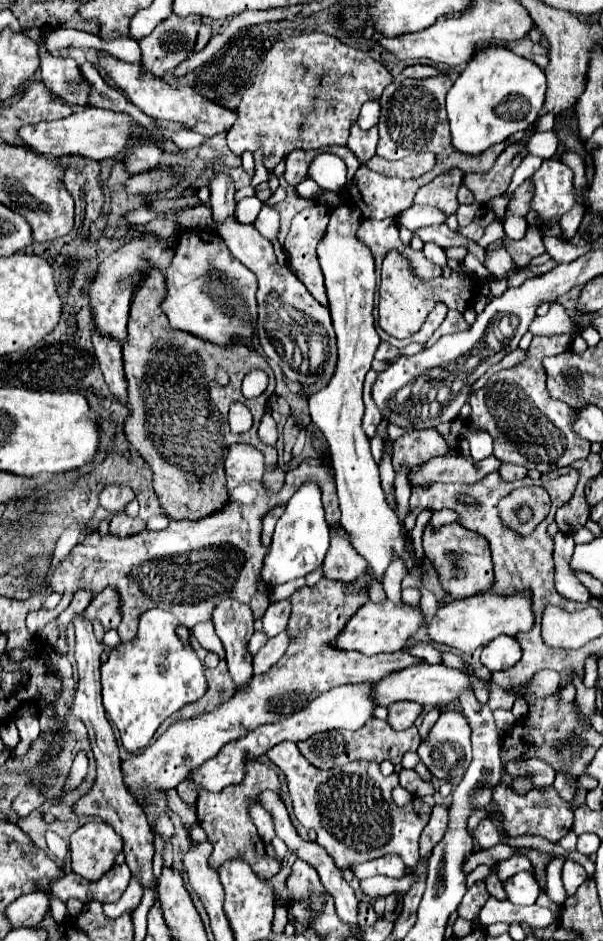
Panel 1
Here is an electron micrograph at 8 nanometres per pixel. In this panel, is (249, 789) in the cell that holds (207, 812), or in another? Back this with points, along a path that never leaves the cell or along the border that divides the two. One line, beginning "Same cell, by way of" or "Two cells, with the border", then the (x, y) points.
Same cell, by way of (212, 810)

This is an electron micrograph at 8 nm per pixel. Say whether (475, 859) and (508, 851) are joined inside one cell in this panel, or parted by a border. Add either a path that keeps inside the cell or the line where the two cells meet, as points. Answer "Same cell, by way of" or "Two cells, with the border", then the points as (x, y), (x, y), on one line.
Same cell, by way of (491, 852)

